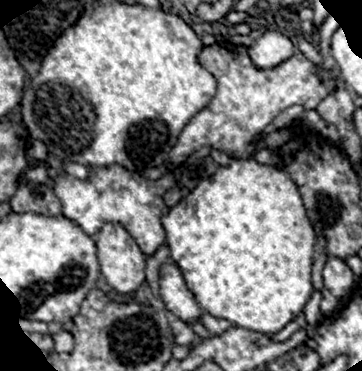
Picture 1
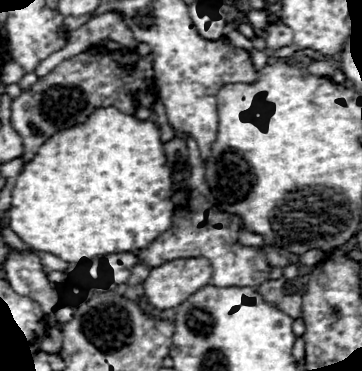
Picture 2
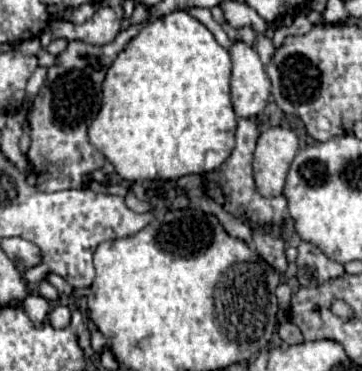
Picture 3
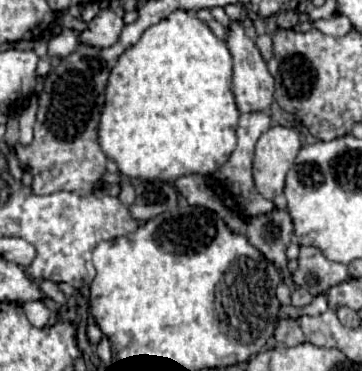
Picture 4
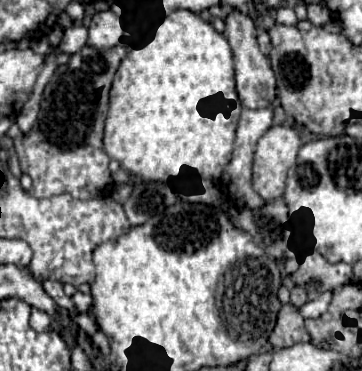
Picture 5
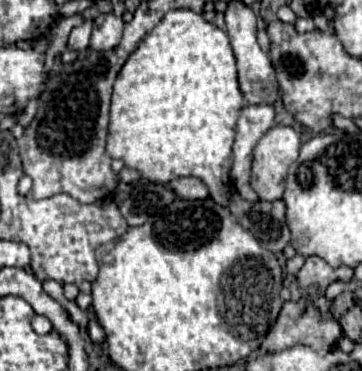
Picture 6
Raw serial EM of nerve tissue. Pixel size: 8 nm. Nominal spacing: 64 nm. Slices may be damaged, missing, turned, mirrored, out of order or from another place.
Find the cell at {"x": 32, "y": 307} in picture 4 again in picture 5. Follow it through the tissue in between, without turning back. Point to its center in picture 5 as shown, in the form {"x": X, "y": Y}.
{"x": 40, "y": 321}

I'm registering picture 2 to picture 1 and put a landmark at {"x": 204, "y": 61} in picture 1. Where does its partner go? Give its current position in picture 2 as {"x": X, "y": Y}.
{"x": 248, "y": 78}

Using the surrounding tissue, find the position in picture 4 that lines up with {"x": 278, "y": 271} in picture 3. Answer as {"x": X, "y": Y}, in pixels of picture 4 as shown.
{"x": 278, "y": 271}

